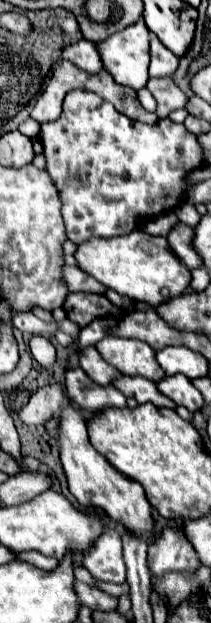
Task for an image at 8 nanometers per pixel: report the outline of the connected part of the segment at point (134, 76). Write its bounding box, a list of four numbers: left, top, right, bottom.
[97,20,149,88]

